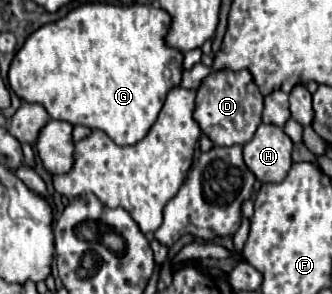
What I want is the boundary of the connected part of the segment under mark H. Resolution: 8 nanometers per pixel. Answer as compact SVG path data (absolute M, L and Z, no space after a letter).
M262 123L258 127L254 139L244 145L244 161L260 183L282 183L282 179L286 177L286 173L292 165L290 153L292 153L290 137L276 125L264 125Z

